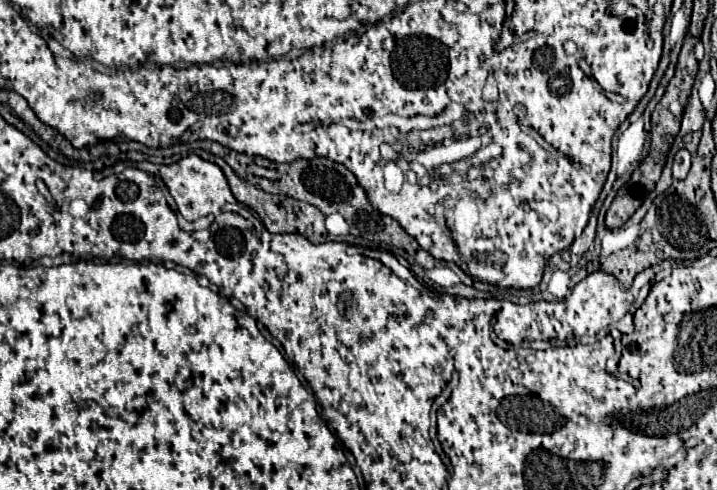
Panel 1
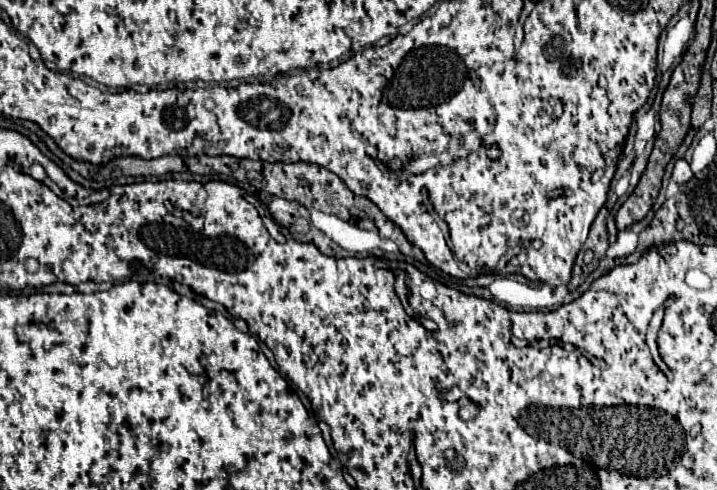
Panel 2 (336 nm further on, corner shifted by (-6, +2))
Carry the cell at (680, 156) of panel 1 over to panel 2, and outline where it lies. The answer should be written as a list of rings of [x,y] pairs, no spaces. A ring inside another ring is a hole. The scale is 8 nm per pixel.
[[[678,159],[678,161],[676,161],[672,179],[674,179],[678,185],[684,185],[686,181],[692,179],[692,169],[690,169],[690,165],[688,165],[684,159]]]

